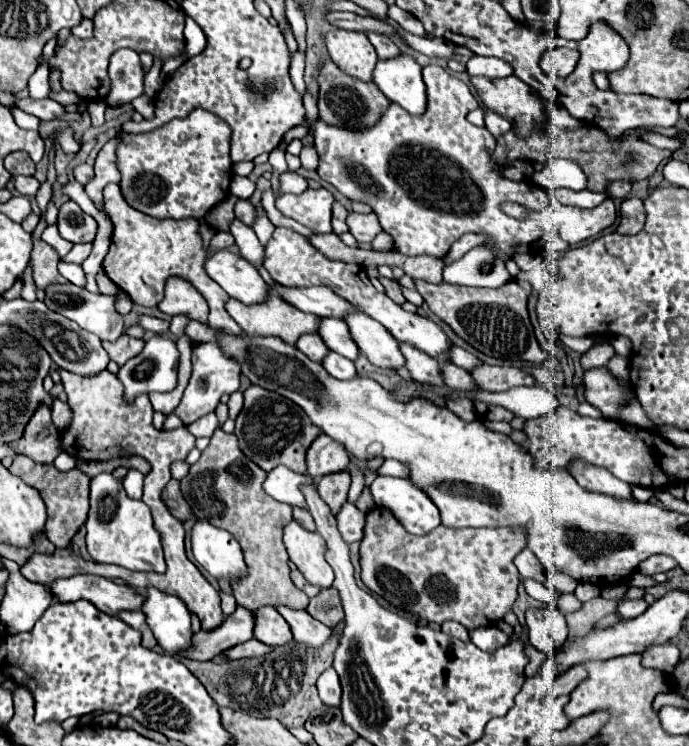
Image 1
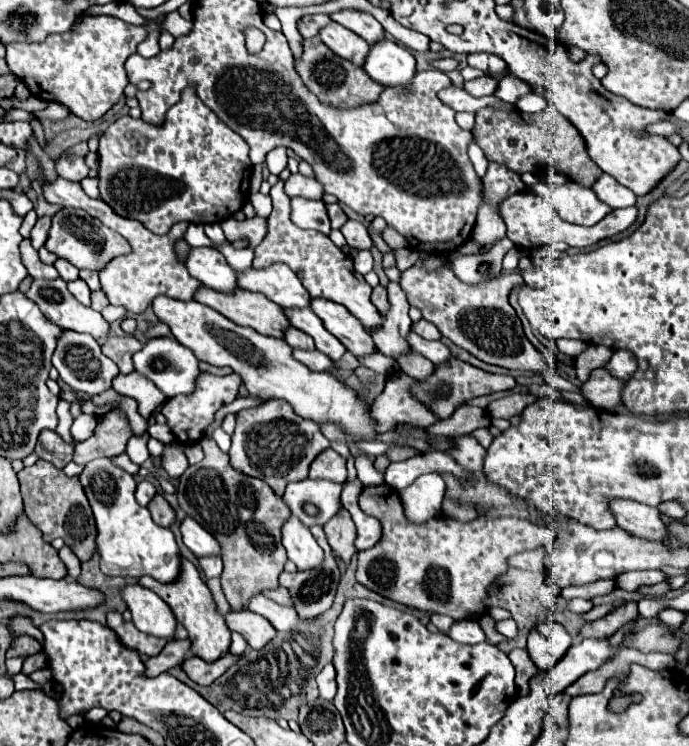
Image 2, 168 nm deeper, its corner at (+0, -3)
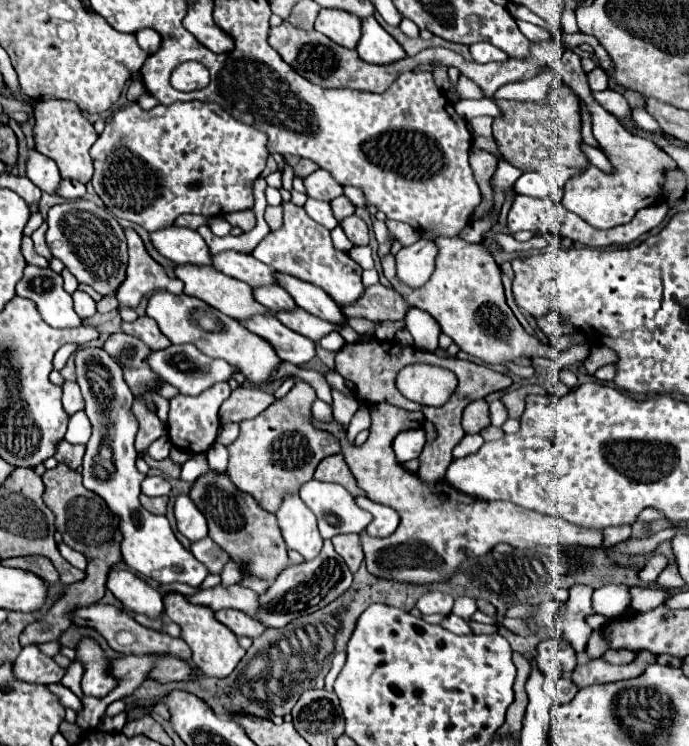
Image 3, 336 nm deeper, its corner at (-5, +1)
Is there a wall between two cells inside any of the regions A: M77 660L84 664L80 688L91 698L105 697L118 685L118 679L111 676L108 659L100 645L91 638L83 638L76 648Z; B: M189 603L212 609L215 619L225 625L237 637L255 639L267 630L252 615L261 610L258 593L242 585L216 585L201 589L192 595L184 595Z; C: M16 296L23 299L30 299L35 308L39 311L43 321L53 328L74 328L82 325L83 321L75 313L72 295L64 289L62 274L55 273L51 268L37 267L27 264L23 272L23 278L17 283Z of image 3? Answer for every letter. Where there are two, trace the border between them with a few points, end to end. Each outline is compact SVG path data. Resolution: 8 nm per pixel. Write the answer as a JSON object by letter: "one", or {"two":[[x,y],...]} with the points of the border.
{"A":"one","B":{"two":[[213,611],[223,608],[234,608],[251,616]]},"C":"one"}

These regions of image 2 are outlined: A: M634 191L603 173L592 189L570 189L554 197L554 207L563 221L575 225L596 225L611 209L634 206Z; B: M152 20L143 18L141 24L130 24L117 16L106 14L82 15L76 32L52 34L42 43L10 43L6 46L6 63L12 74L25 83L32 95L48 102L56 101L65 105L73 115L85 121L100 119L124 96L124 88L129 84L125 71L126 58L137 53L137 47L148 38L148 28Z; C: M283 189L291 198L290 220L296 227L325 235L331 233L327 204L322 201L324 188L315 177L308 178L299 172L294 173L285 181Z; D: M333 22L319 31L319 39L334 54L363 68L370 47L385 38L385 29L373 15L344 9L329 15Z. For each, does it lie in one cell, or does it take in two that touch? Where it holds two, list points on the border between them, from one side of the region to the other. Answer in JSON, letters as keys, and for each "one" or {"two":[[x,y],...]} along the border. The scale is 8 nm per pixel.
{"A":{"two":[[592,189],[601,200],[611,208]]},"B":"one","C":{"two":[[291,198],[302,196],[304,198],[321,200]]},"D":{"two":[[333,22],[346,26],[370,46]]}}

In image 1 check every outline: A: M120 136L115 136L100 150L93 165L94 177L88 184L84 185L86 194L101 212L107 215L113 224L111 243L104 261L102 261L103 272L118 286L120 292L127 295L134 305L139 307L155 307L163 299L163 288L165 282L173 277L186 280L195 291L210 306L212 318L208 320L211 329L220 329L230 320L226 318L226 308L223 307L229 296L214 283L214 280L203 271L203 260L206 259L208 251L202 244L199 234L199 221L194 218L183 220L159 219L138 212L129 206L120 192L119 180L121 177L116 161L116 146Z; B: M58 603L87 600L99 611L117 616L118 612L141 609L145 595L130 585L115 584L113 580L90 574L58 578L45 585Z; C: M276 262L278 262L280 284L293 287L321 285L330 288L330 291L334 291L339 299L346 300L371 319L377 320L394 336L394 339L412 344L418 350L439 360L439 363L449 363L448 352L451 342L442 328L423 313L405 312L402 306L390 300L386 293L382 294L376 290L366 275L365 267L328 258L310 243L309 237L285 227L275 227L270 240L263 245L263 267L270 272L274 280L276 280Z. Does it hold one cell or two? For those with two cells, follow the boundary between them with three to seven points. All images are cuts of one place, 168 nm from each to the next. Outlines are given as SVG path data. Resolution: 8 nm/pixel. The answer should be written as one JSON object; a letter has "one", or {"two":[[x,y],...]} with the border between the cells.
{"A":{"two":[[118,183],[110,182],[103,188],[100,206]]},"B":"one","C":"one"}

